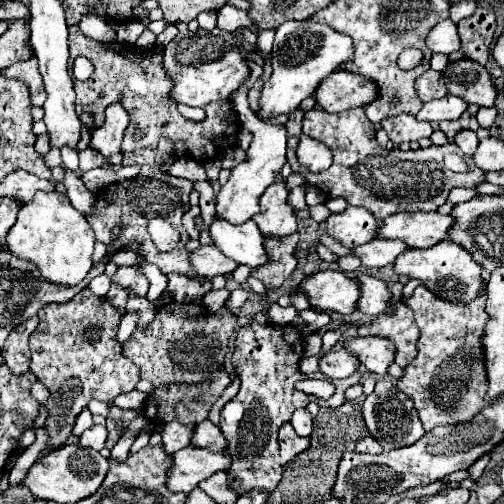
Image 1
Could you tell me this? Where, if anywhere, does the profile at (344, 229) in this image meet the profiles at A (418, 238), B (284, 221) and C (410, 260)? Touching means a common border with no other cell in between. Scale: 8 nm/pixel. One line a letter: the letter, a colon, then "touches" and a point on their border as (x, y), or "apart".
A: touches (376, 228)
B: apart
C: apart

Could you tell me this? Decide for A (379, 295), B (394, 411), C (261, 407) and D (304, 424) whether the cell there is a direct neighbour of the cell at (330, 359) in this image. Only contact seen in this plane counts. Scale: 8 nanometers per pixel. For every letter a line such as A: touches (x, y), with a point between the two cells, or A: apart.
A: apart
B: apart
C: touches (344, 378)
D: apart

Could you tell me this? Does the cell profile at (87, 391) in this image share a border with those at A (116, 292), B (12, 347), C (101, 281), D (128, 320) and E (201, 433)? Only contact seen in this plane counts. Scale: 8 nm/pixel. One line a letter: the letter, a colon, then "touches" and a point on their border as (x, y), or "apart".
A: touches (112, 305)
B: touches (28, 342)
C: touches (94, 293)
D: touches (117, 330)
E: apart

